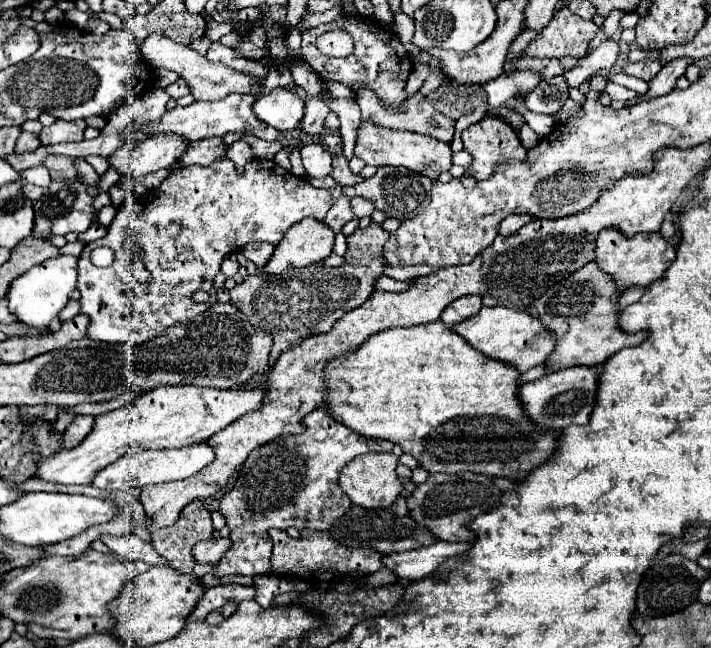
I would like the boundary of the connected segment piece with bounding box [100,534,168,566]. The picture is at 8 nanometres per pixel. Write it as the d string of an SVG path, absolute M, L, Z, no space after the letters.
M102 534L100 540L110 548L112 554L124 558L124 560L142 560L150 566L168 566L166 562L162 562L162 558L158 556L158 552L152 548L150 542L140 540L136 534L128 534L128 536L112 536L112 534Z

